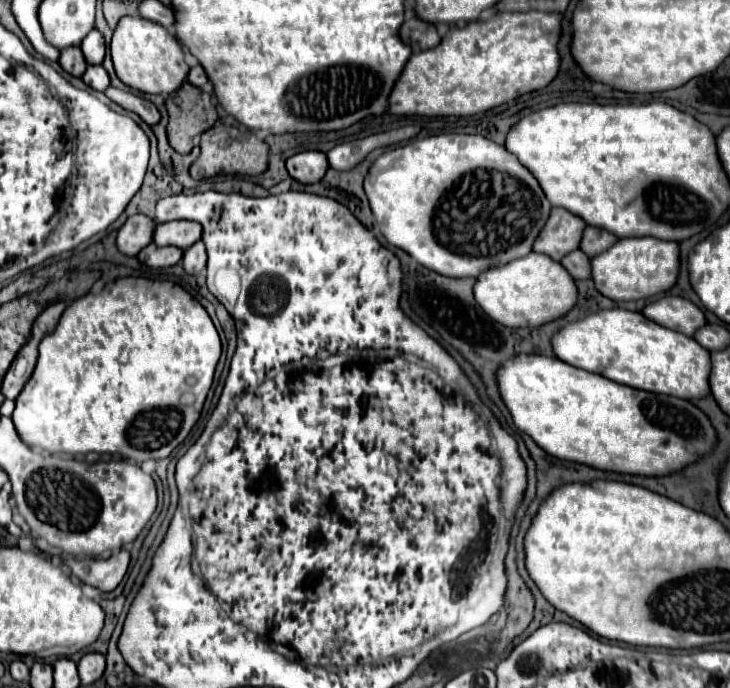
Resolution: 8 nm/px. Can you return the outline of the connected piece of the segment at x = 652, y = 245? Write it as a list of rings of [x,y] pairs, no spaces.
[[[650,236],[620,238],[602,254],[590,258],[592,282],[596,290],[614,302],[648,298],[668,290],[678,278],[678,266],[678,244]]]

